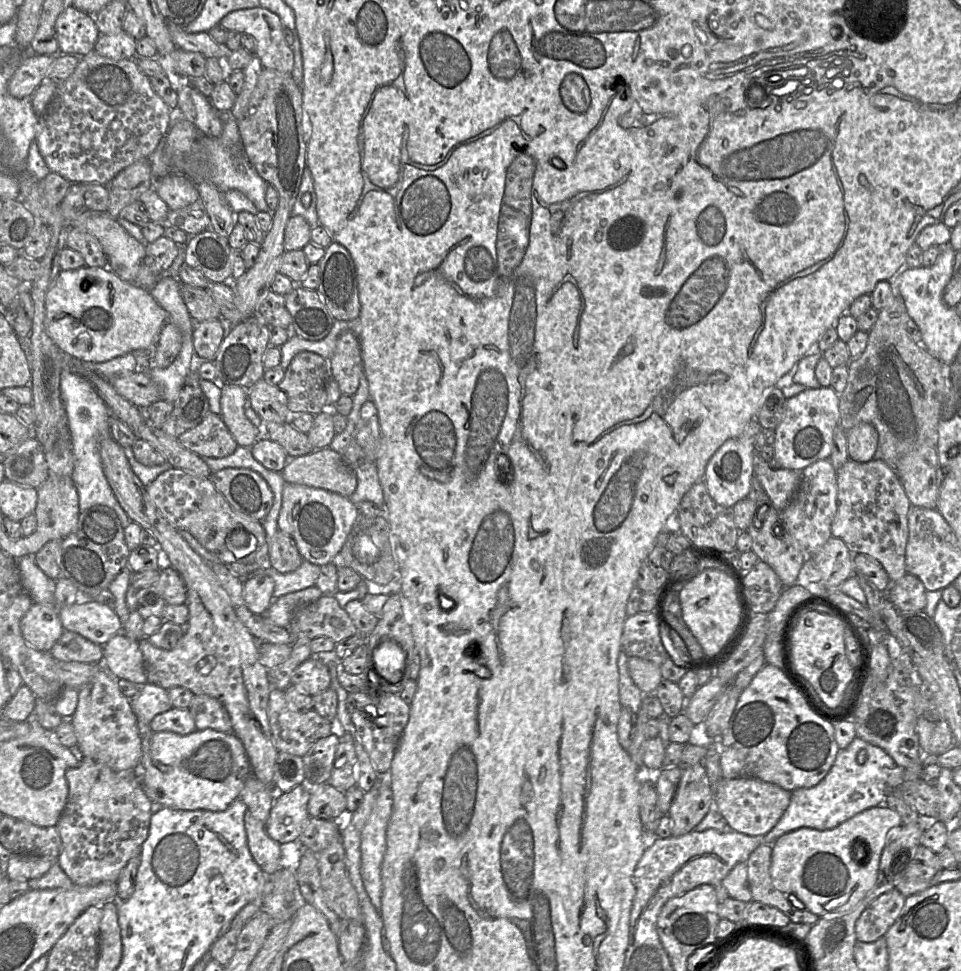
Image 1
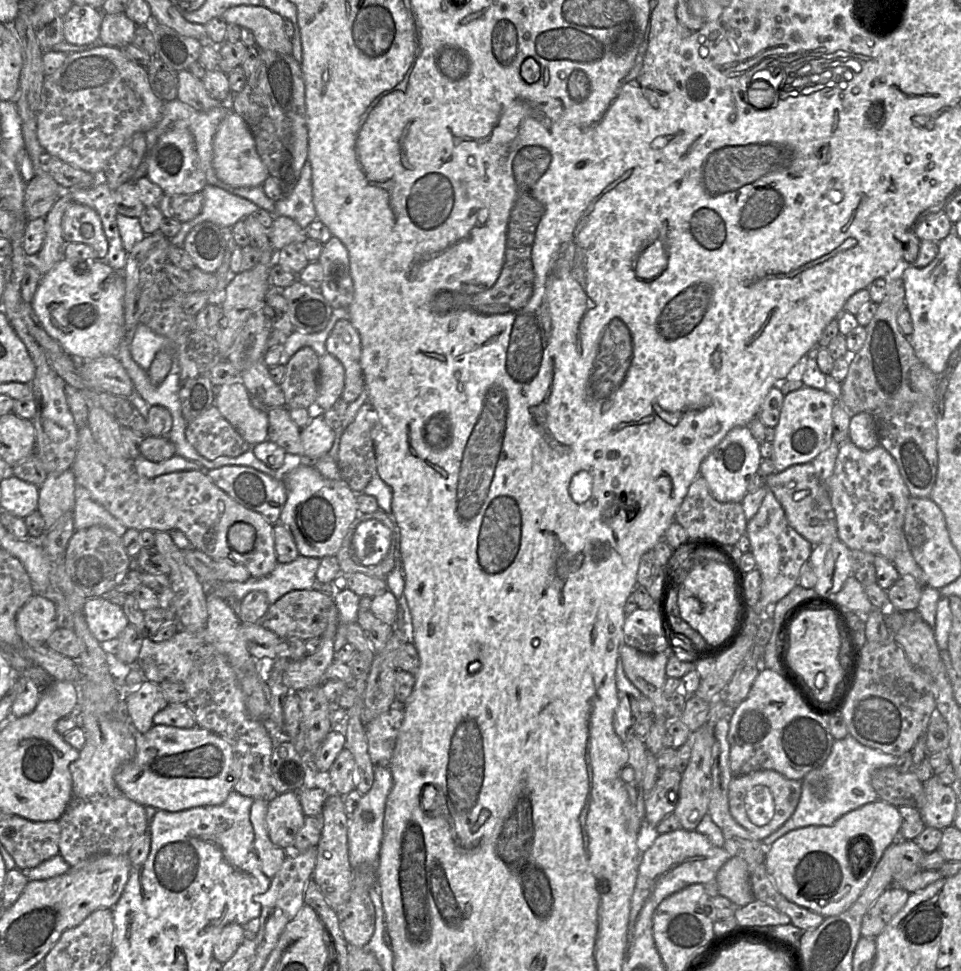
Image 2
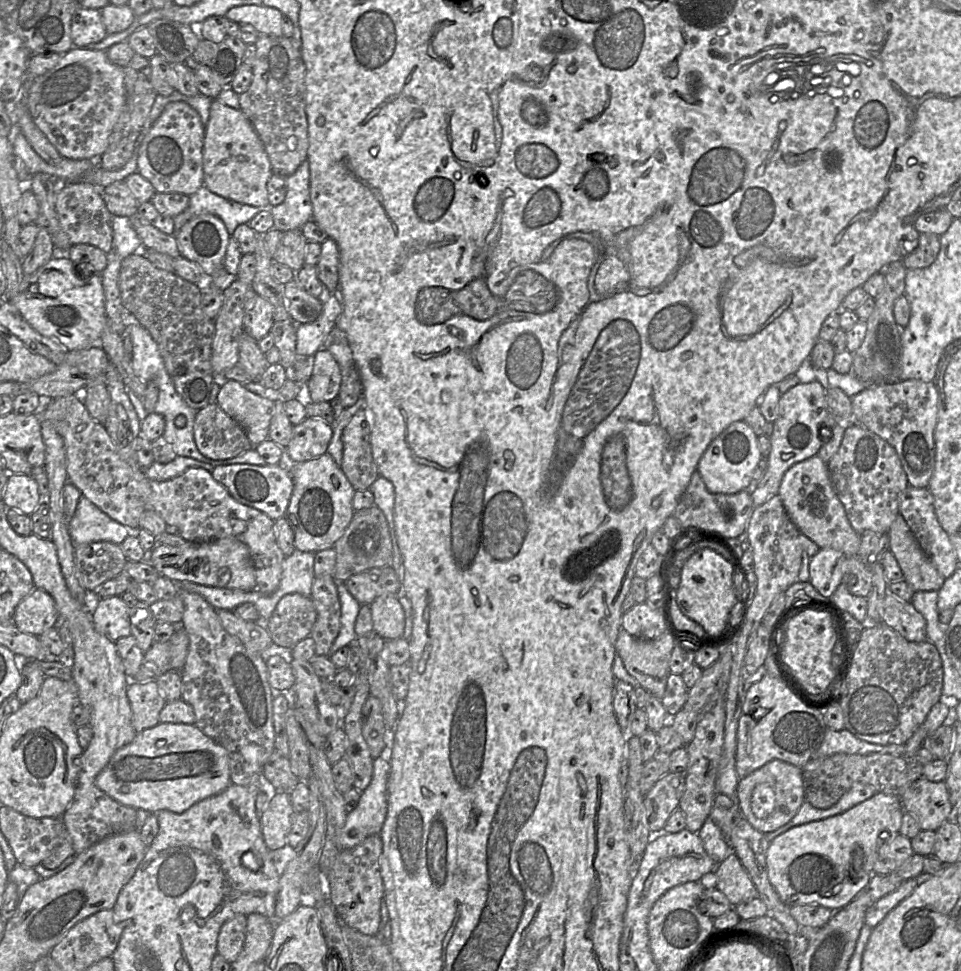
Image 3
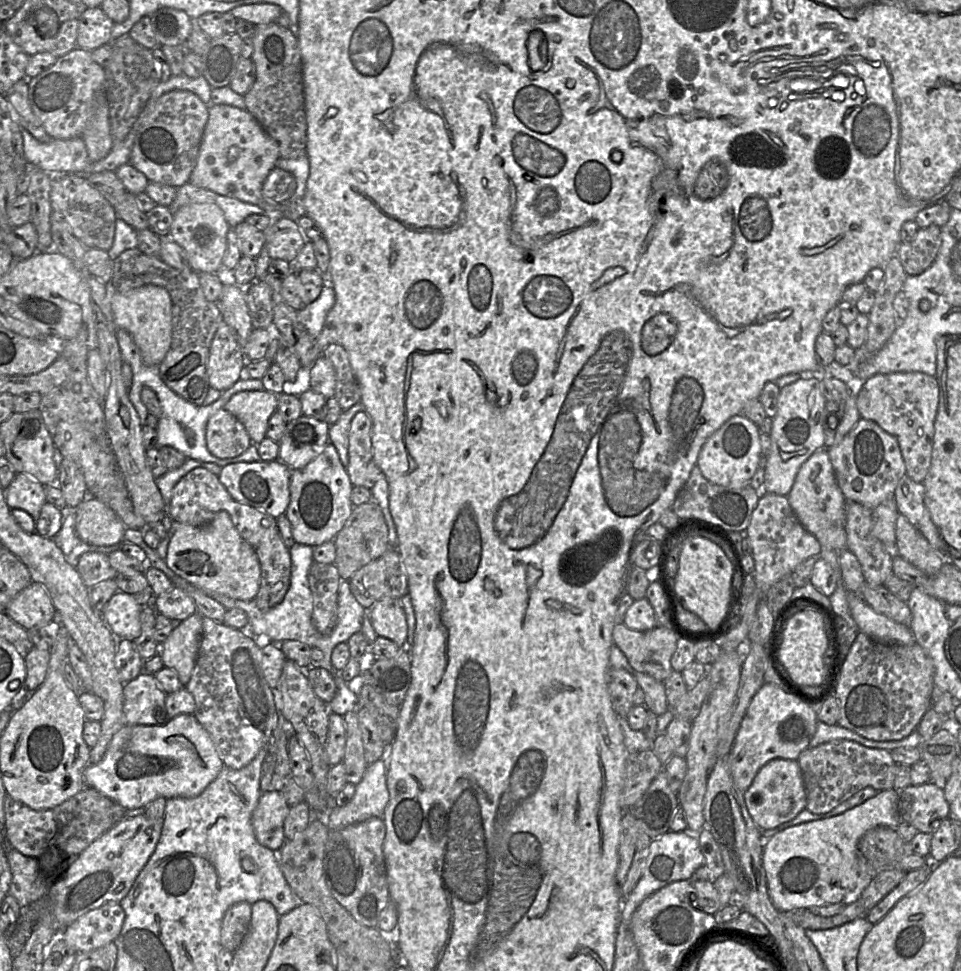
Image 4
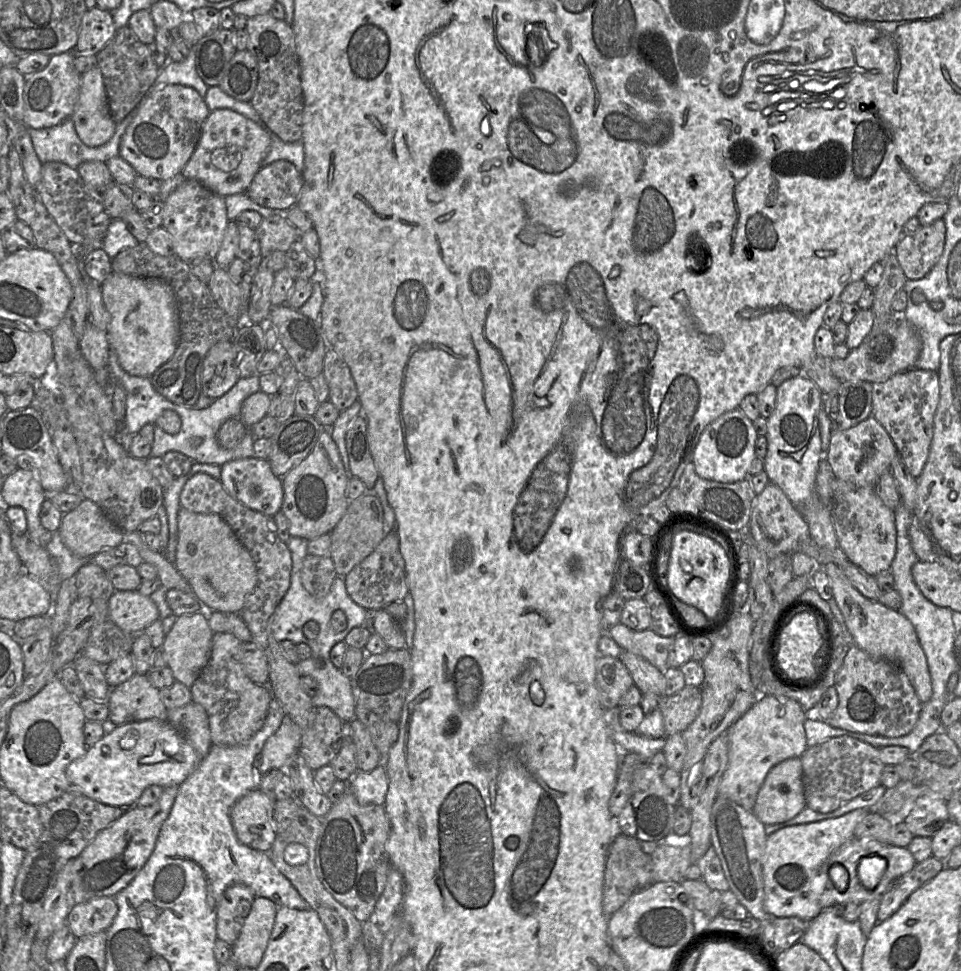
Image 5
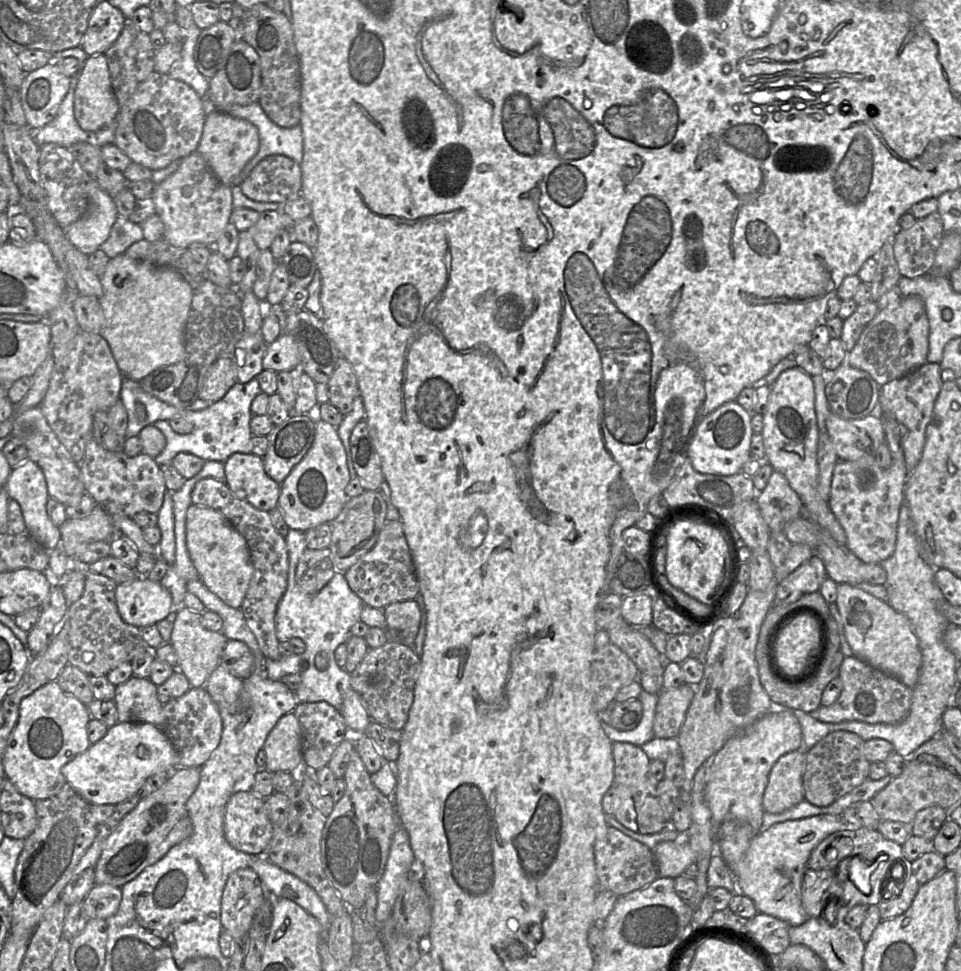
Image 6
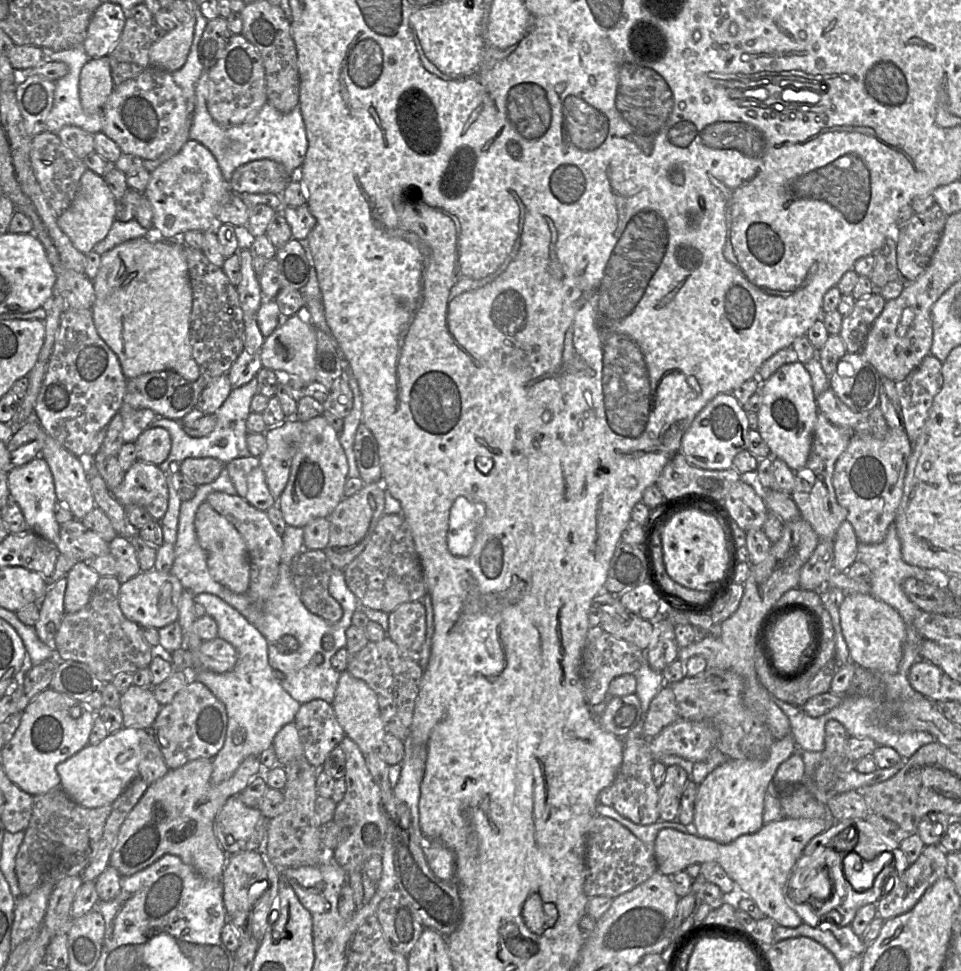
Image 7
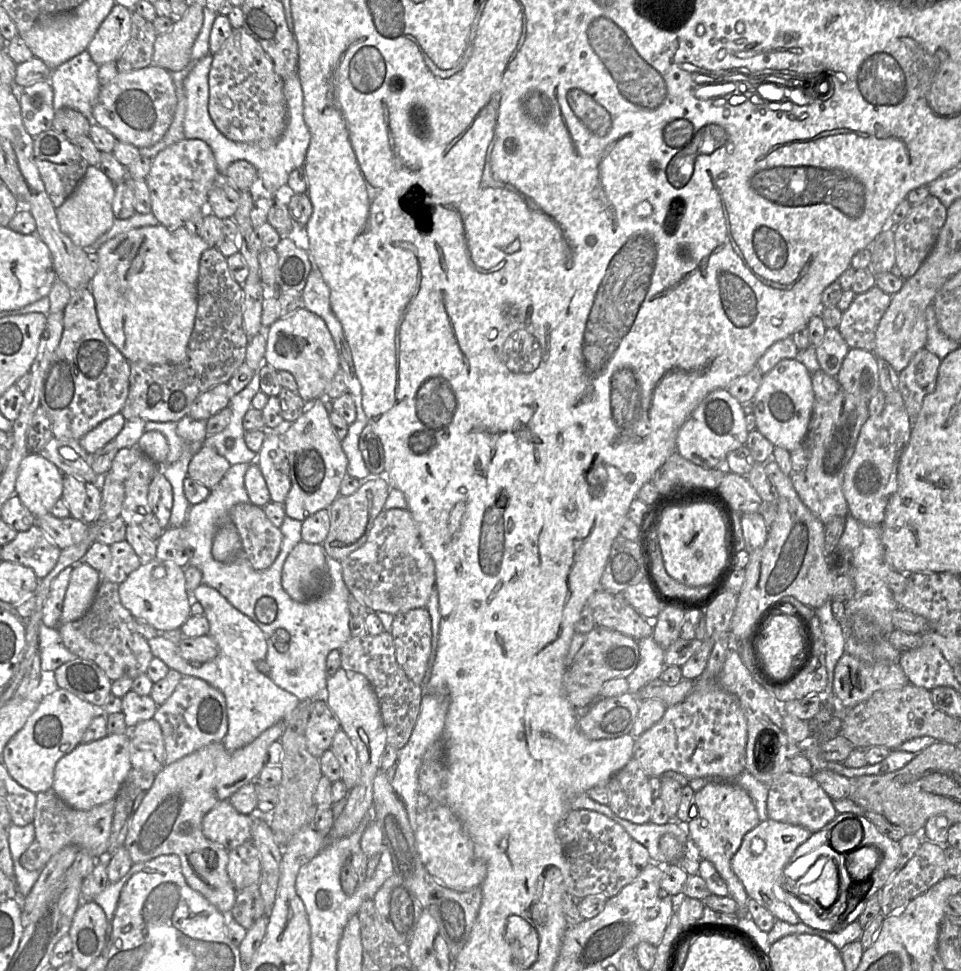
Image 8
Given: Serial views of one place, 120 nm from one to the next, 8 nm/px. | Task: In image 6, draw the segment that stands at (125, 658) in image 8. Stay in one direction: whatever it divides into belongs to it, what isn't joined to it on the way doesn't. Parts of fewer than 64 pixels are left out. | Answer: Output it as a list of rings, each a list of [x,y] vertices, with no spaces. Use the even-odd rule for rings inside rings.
[[[86,571],[82,596],[68,607],[69,644],[68,664],[88,675],[106,676],[124,662],[151,650],[141,635],[141,628],[126,623],[119,614],[115,594],[118,584],[110,578]]]

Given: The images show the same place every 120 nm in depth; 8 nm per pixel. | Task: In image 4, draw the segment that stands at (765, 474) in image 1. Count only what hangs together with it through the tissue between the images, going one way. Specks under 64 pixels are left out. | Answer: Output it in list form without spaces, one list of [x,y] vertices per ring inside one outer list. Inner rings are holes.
[[[826,448],[814,452],[801,465],[787,499],[799,522],[817,538],[821,546],[837,552],[847,549],[846,499],[837,484]]]

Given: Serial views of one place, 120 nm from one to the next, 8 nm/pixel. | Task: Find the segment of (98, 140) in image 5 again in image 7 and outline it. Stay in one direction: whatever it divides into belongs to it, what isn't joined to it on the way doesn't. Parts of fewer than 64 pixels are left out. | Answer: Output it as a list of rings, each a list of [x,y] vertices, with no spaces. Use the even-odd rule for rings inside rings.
[[[108,57],[90,58],[83,66],[79,80],[83,111],[86,114],[102,111],[114,87]]]

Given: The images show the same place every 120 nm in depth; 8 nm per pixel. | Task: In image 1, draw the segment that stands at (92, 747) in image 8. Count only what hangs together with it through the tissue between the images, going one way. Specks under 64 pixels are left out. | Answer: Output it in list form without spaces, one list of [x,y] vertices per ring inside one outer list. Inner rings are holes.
[[[195,729],[186,735],[170,731],[153,732],[149,750],[142,755],[140,762],[141,785],[151,802],[158,802],[164,807],[180,810],[225,811],[230,804],[240,798],[240,793],[252,774],[252,767],[242,741],[233,733],[215,729]]]

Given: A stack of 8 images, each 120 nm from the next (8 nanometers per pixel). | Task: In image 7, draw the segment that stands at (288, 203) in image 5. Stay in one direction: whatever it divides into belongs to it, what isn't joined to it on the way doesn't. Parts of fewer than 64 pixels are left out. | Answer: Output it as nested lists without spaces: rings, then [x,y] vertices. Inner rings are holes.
[[[260,159],[239,166],[232,174],[229,187],[237,194],[283,194],[290,181],[290,173],[281,163]]]

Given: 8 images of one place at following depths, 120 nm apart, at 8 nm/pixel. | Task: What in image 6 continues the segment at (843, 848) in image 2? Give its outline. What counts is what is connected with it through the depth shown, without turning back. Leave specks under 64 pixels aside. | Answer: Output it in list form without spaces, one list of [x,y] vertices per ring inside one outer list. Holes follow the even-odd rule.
[[[817,815],[773,824],[759,831],[735,867],[730,867],[738,889],[749,897],[757,911],[799,926],[809,917],[801,903],[801,886],[806,865],[813,849],[830,834],[841,830],[840,816]]]

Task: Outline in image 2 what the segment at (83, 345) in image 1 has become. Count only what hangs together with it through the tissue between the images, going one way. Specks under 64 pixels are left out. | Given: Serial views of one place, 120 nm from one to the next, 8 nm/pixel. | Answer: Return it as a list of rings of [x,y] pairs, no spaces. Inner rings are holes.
[[[62,258],[47,274],[42,276],[31,306],[46,333],[62,347],[63,352],[83,360],[114,355],[124,336],[125,282],[120,272],[105,261],[95,260],[83,272],[77,272],[75,265]]]

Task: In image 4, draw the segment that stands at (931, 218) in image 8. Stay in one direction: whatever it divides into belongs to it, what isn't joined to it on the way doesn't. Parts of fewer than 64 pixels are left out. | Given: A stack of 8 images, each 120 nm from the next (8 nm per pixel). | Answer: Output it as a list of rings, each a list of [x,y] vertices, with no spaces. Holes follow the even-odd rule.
[[[936,225],[919,228],[908,242],[899,243],[895,255],[907,275],[919,275],[934,262],[941,247],[941,229]]]

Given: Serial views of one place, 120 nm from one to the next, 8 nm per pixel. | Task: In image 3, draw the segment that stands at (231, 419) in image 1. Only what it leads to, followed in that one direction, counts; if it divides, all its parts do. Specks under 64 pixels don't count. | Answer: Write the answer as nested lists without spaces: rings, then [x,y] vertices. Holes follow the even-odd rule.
[[[227,380],[220,388],[216,403],[225,413],[242,426],[253,446],[257,446],[269,438],[269,428],[273,414],[275,395],[272,395],[272,398],[262,397],[250,392],[242,383],[236,380]]]

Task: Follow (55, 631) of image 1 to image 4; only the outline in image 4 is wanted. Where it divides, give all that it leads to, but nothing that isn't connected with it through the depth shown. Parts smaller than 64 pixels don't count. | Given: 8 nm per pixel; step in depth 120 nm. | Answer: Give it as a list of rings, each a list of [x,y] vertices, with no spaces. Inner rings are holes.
[[[36,582],[18,593],[7,605],[5,613],[26,630],[57,619],[49,594],[42,584]]]

